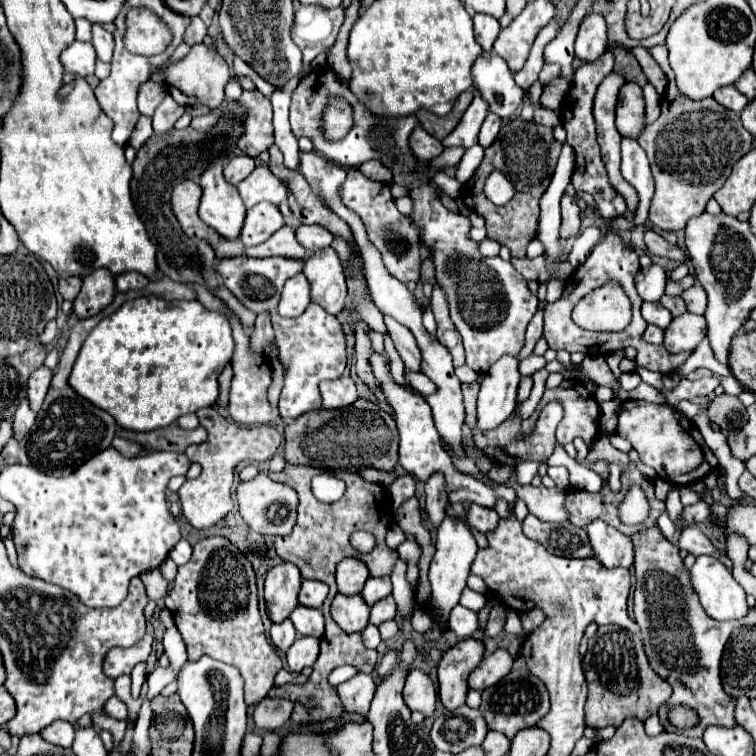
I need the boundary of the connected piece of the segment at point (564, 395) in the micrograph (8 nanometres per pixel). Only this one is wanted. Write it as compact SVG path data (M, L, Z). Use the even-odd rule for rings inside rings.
M564 380L556 390L546 390L537 408L530 418L522 420L522 436L530 436L534 430L535 414L540 414L541 409L548 402L560 402L564 408L564 418L558 424L556 439L558 444L565 446L580 436L588 444L598 436L598 402L590 396L590 392L582 386L580 380Z

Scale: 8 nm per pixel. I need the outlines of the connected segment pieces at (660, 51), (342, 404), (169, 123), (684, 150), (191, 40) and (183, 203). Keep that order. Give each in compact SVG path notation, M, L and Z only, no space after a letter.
M654 46L654 48L650 48L650 54L658 62L658 66L664 70L666 78L674 80L674 74L672 74L672 70L668 66L668 50L666 50L666 46Z
M352 378L324 380L320 384L320 392L322 392L322 408L326 408L326 410L346 408L358 400Z
M166 94L166 100L156 108L156 114L152 116L154 134L170 132L170 130L174 128L174 122L176 122L184 112L186 112L186 108L180 106L178 102L174 102L170 94Z
M670 84L660 100L660 118L642 130L638 144L650 160L656 182L648 220L662 230L682 230L688 218L704 212L708 198L726 182L734 162L752 148L752 134L742 126L740 114L722 108L714 98L694 102Z
M194 16L192 18L192 24L186 30L184 42L186 44L200 44L204 40L204 36L206 36L206 26L204 26L204 22L198 16Z
M186 180L178 184L172 192L172 210L186 236L208 240L208 242L218 242L216 230L204 224L198 216L200 196L202 196L202 188L196 182Z

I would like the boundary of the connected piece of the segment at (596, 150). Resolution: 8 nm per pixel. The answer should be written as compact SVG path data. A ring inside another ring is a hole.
M606 52L604 56L600 56L594 62L582 64L576 70L574 82L572 82L572 86L566 94L566 100L562 104L562 110L560 110L564 128L568 132L566 142L574 148L574 154L576 154L576 168L572 174L572 184L576 190L584 190L584 192L594 196L602 218L616 218L616 216L626 212L626 202L622 200L622 196L618 196L618 192L614 192L614 188L610 188L606 168L604 168L602 158L600 158L600 146L596 142L596 130L594 130L594 118L592 118L592 100L594 100L596 88L612 72L612 66L614 66L614 56L610 52Z

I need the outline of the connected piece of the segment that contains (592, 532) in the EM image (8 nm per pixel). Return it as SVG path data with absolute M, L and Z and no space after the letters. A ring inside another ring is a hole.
M592 520L588 526L590 544L594 550L594 556L608 568L624 566L630 568L634 564L634 546L628 536L614 530L602 520Z

